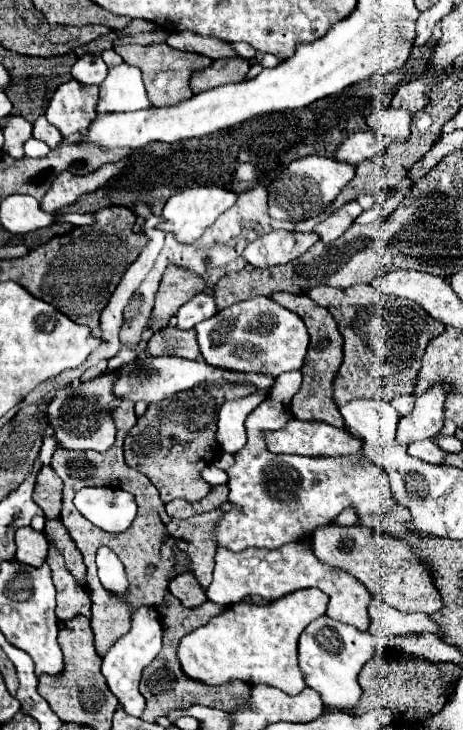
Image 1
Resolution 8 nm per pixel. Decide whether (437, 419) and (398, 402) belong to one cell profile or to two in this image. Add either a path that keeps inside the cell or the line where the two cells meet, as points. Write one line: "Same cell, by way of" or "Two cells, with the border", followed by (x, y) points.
Two cells, with the border (400, 417), (408, 415), (413, 410), (413, 407), (415, 406), (416, 396)

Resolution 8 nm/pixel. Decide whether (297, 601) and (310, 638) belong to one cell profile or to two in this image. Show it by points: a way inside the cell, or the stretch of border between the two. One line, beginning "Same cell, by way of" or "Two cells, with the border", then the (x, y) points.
Two cells, with the border (308, 686), (299, 667), (298, 640), (305, 627), (309, 626), (309, 623), (312, 623), (317, 617), (326, 615)

